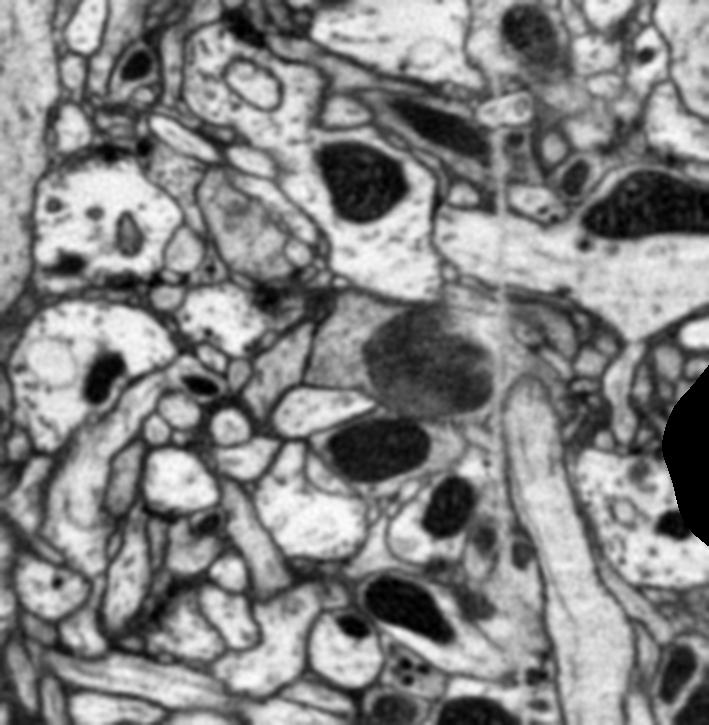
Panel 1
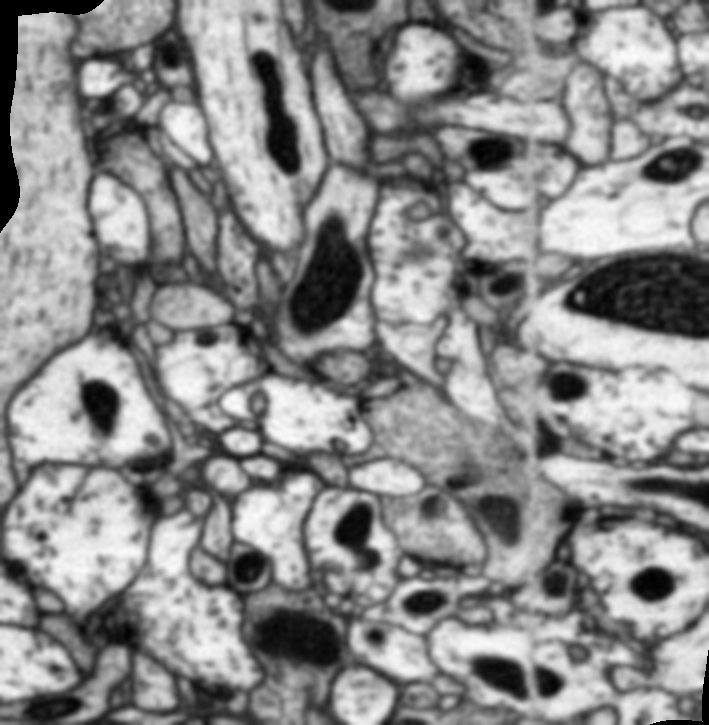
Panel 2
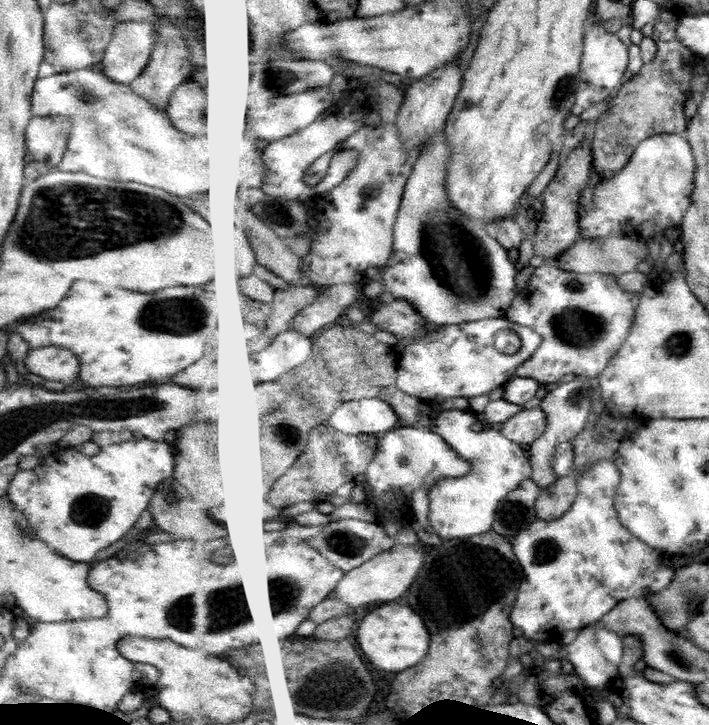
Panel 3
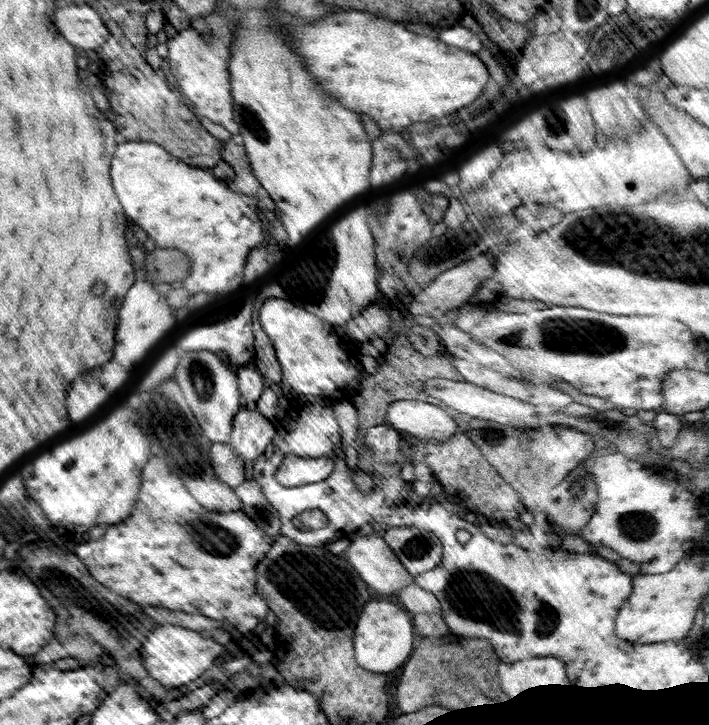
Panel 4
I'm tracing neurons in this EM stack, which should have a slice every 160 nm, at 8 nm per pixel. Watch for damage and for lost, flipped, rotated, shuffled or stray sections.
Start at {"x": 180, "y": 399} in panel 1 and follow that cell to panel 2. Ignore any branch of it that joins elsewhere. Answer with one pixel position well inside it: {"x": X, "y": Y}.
{"x": 224, "y": 474}

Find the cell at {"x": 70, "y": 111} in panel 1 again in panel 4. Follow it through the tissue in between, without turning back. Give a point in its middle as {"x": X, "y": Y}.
{"x": 188, "y": 207}

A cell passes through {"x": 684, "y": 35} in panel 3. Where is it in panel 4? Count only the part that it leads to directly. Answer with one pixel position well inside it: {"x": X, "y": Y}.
{"x": 84, "y": 28}

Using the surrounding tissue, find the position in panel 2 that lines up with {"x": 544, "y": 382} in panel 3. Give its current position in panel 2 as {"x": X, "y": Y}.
{"x": 220, "y": 437}

